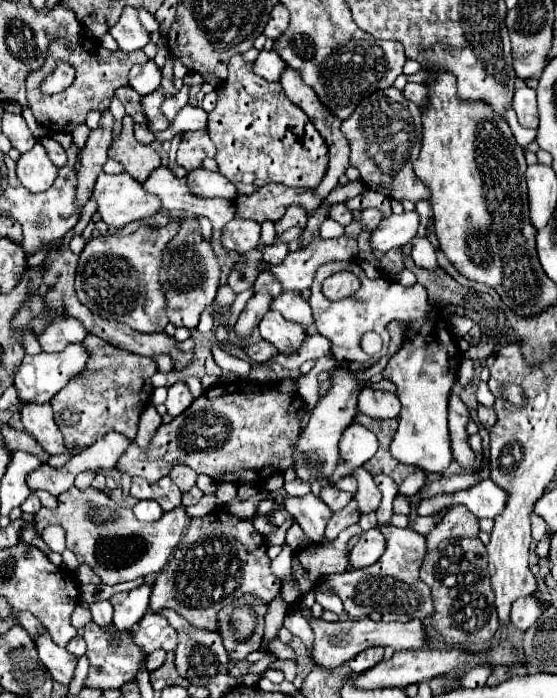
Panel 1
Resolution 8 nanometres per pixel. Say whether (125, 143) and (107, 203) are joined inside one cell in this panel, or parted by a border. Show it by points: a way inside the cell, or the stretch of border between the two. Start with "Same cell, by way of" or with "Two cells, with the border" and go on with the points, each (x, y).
Two cells, with the border (124, 171), (126, 171), (130, 176), (133, 176), (134, 180), (137, 180), (138, 182), (142, 183)

